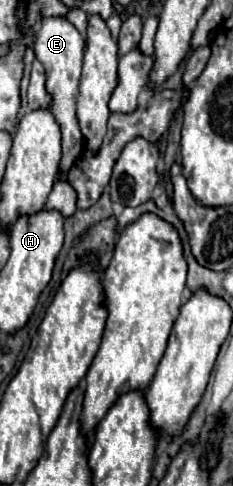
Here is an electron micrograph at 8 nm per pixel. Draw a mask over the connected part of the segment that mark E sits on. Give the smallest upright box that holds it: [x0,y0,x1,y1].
[34,17,84,177]

